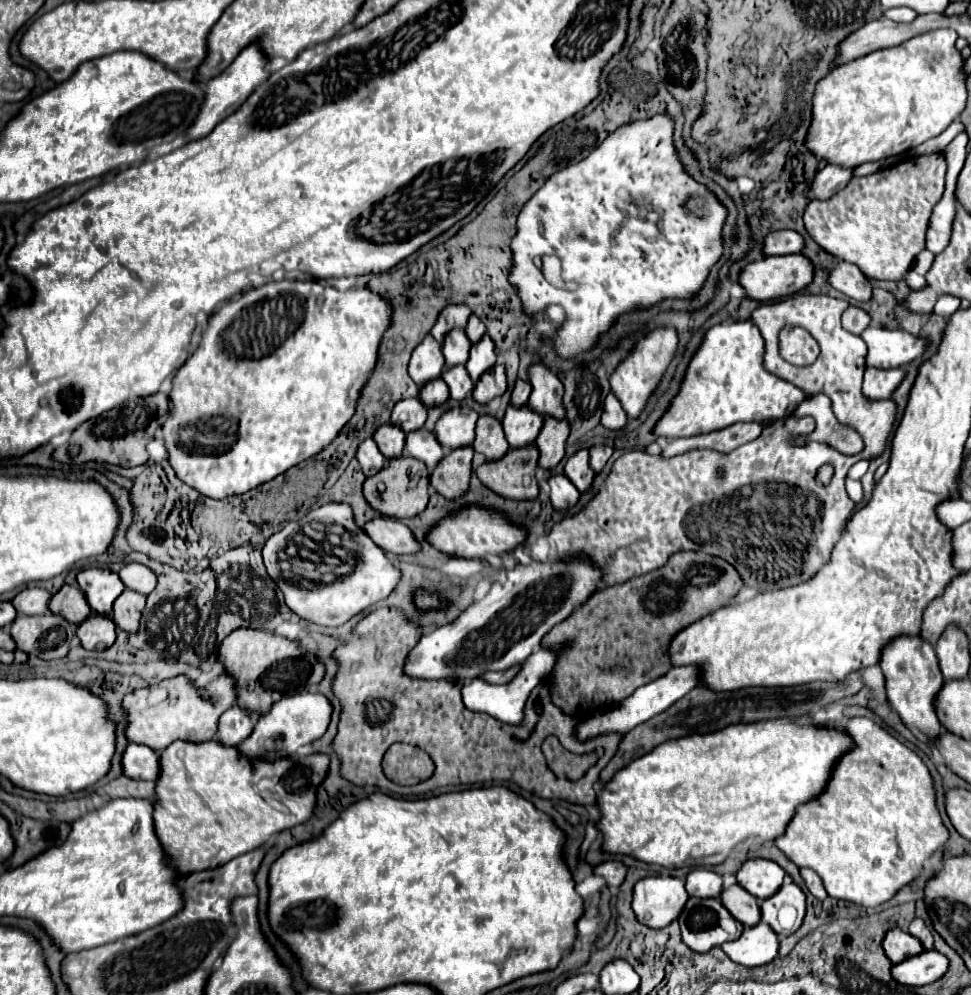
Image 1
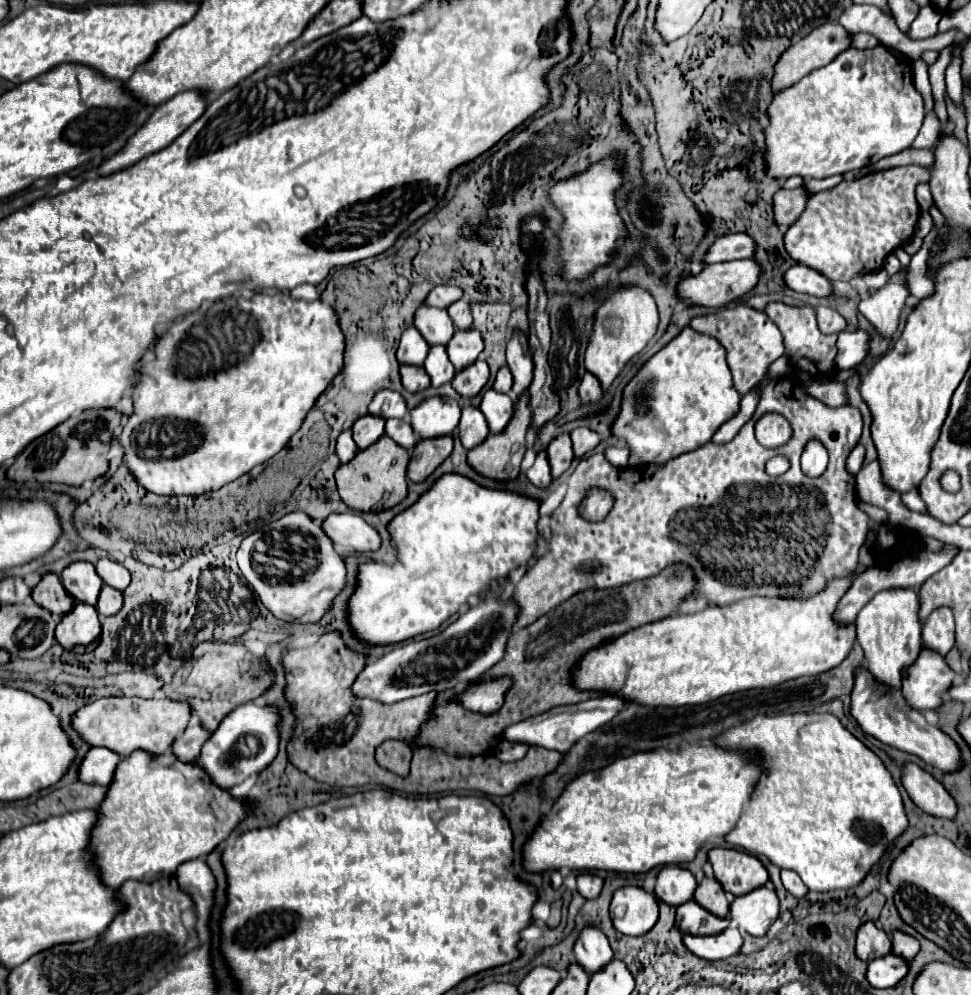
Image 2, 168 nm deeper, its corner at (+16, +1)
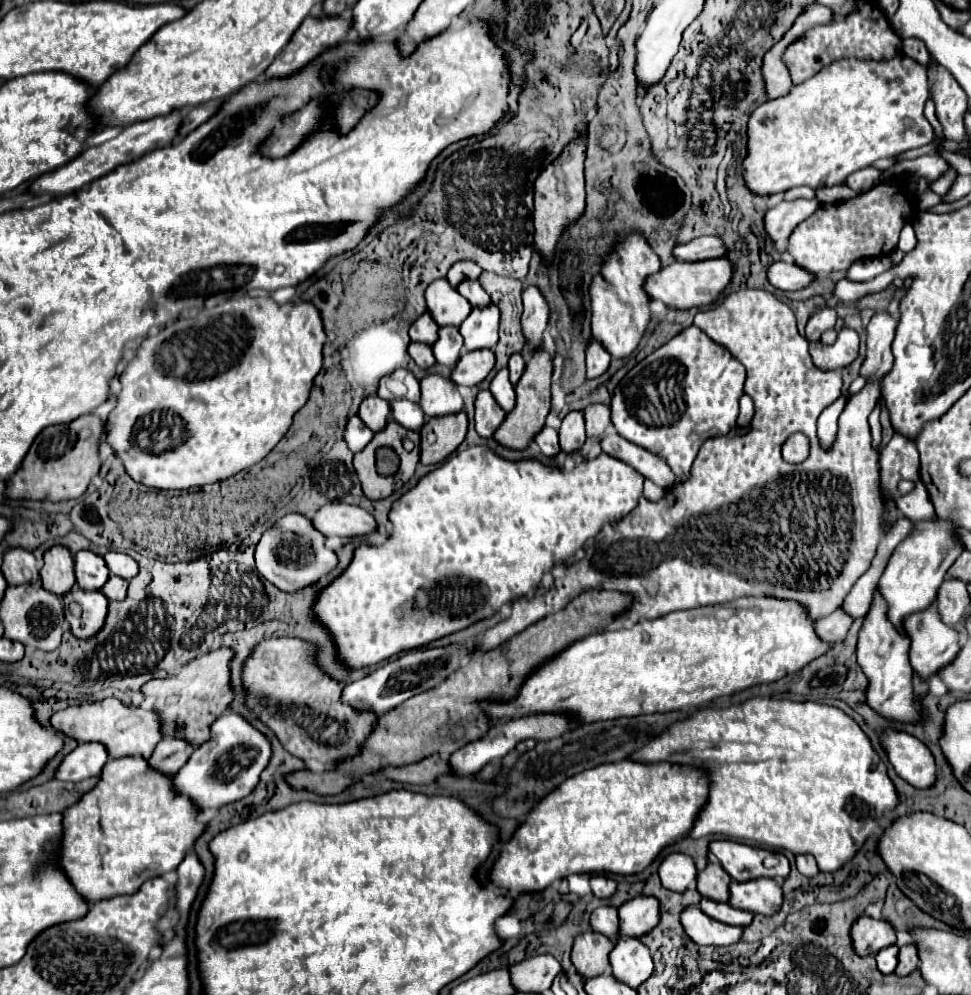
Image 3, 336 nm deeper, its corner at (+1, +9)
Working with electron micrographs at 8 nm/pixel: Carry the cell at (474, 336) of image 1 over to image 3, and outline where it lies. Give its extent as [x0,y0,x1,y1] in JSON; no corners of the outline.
[457,280,491,308]

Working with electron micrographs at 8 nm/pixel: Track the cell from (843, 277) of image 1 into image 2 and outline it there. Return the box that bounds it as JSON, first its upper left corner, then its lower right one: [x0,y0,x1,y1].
[784,264,832,298]

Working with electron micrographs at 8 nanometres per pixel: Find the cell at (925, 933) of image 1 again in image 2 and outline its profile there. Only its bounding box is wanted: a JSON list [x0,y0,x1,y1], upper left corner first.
[892,932,920,962]

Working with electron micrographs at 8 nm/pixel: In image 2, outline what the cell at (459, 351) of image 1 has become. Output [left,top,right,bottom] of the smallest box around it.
[414,304,454,344]

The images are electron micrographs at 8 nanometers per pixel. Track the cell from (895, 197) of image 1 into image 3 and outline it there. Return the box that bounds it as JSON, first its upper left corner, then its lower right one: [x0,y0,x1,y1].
[787,178,917,274]

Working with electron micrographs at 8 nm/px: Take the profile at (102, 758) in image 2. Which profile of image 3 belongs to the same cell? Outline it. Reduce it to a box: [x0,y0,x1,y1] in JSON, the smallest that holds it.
[57,742,109,782]

